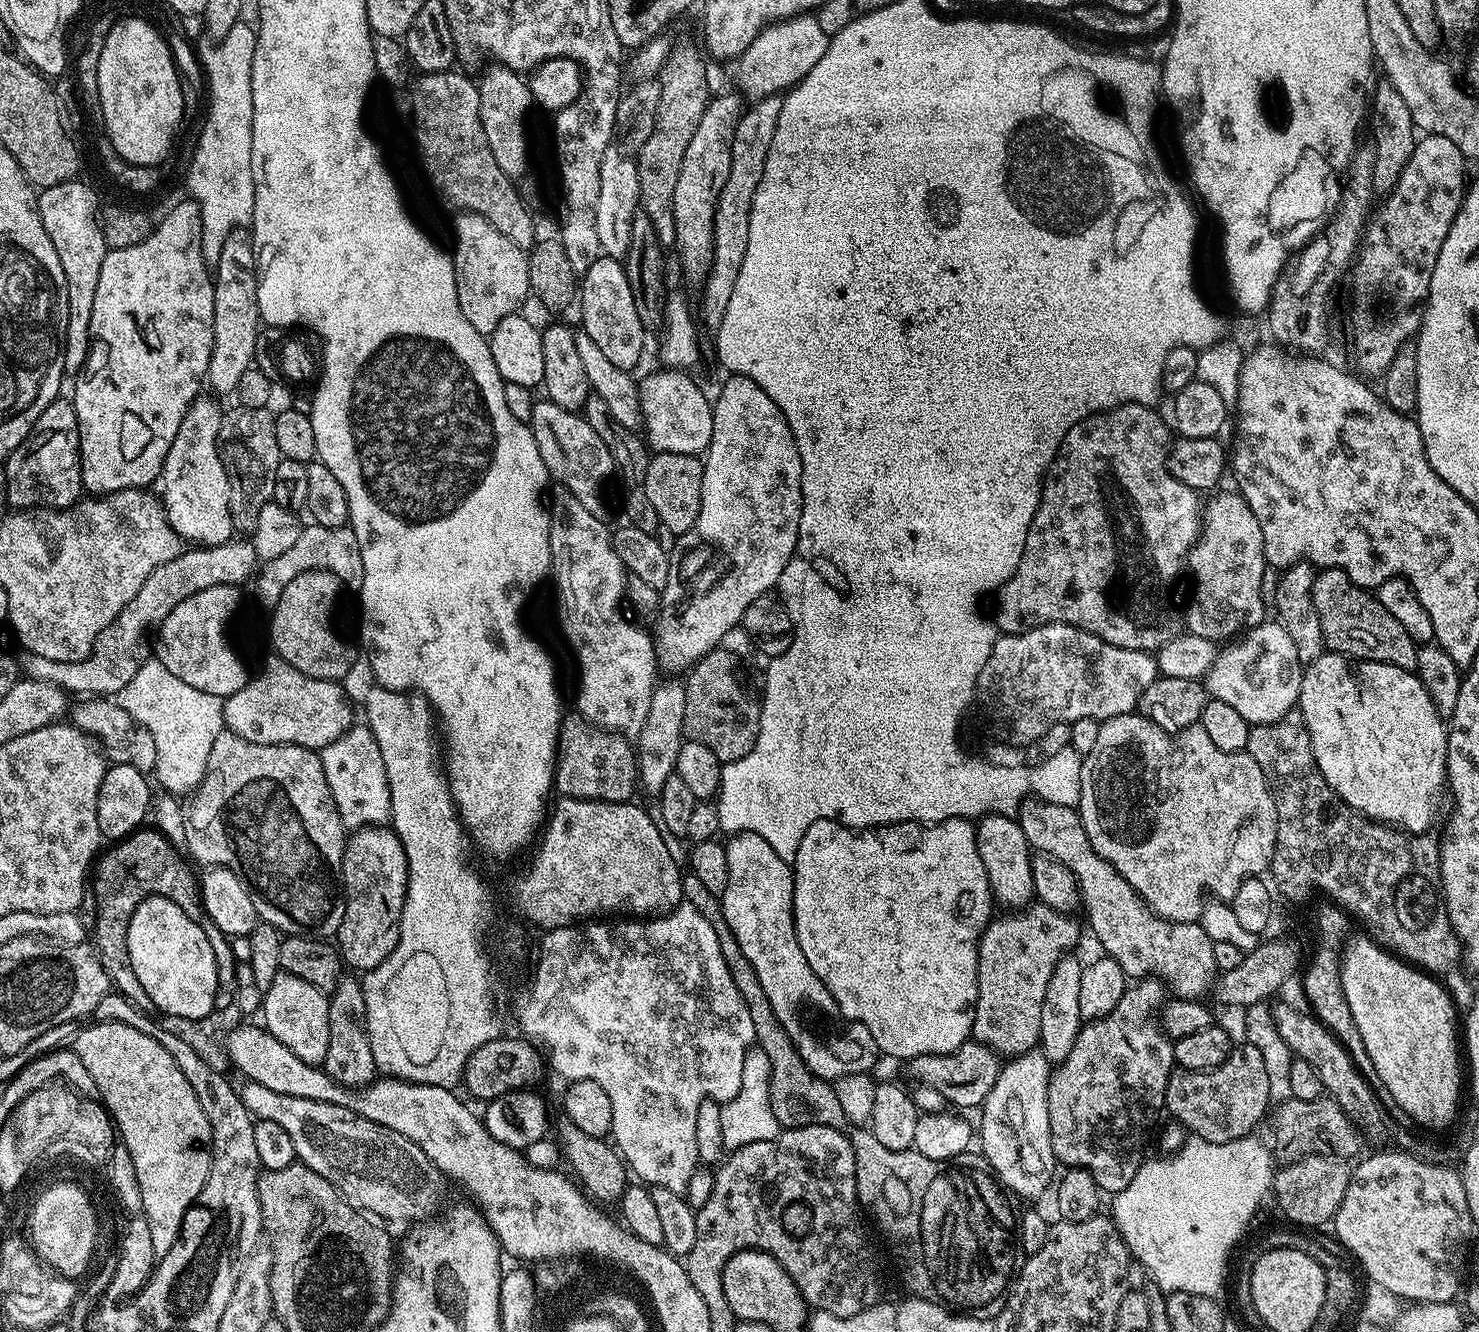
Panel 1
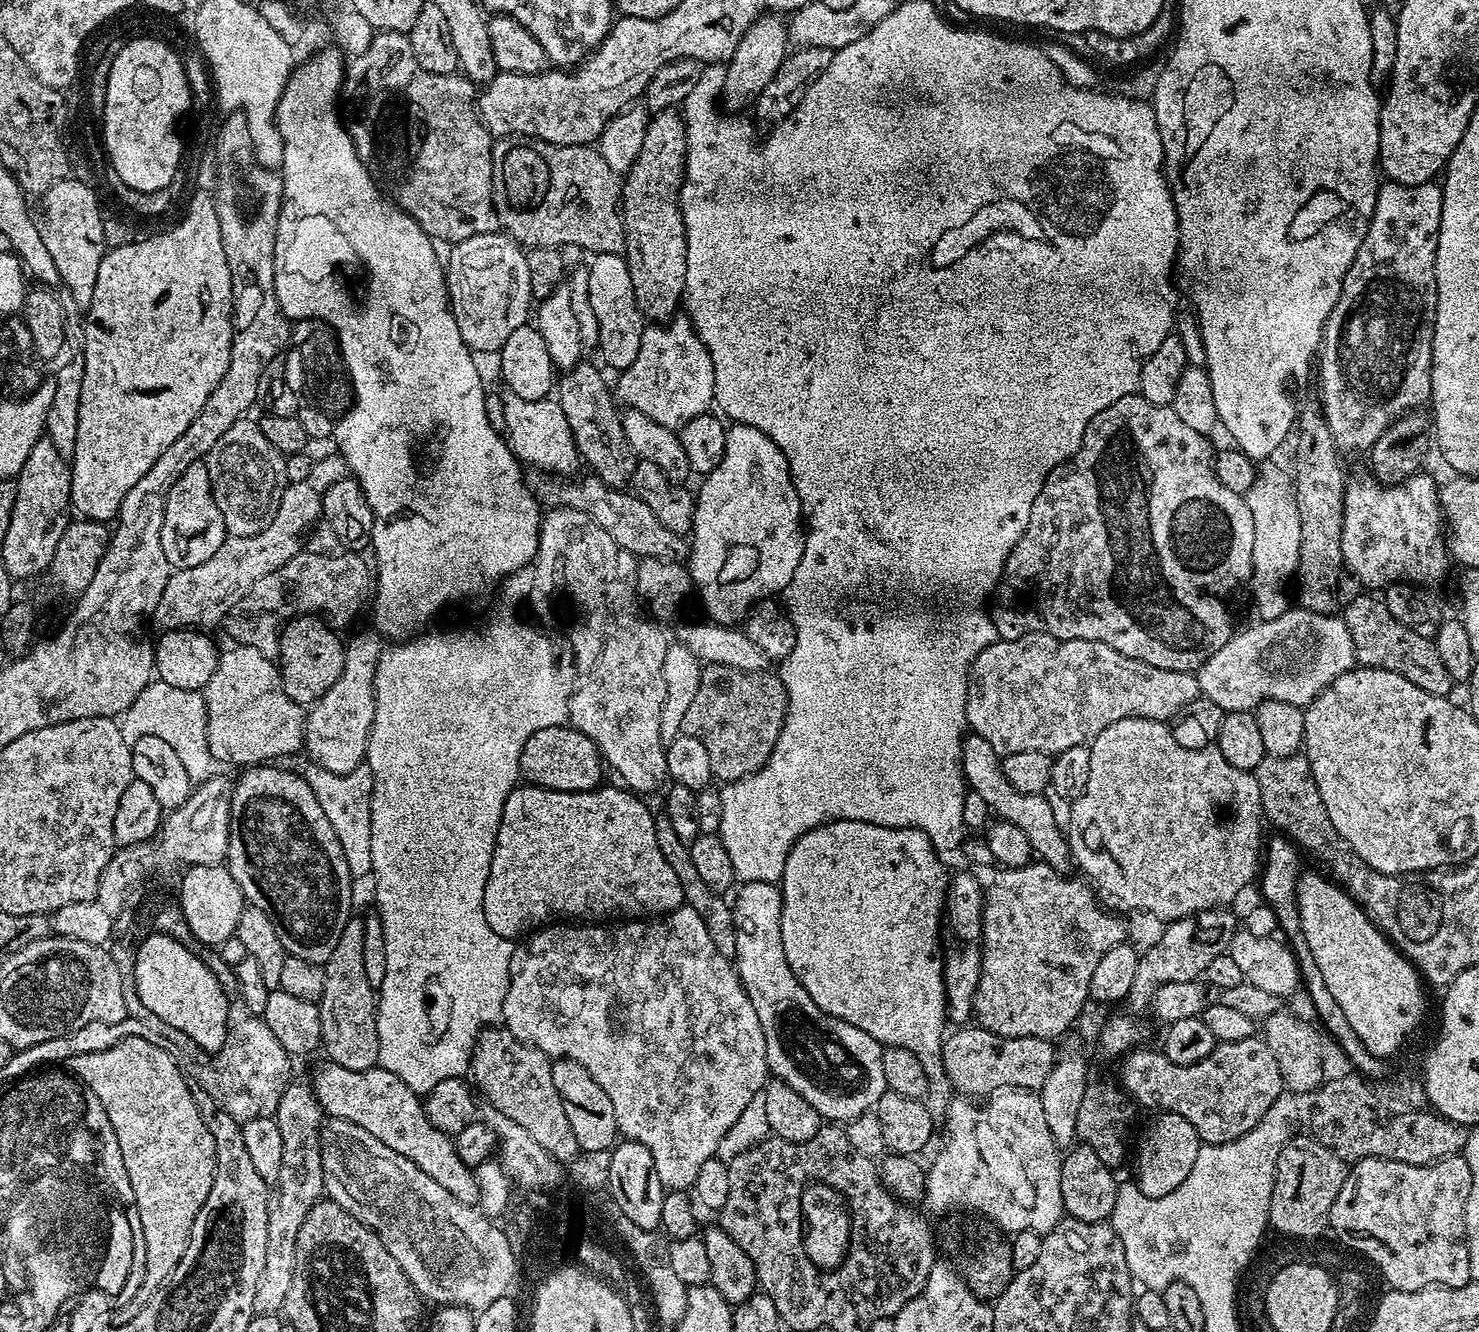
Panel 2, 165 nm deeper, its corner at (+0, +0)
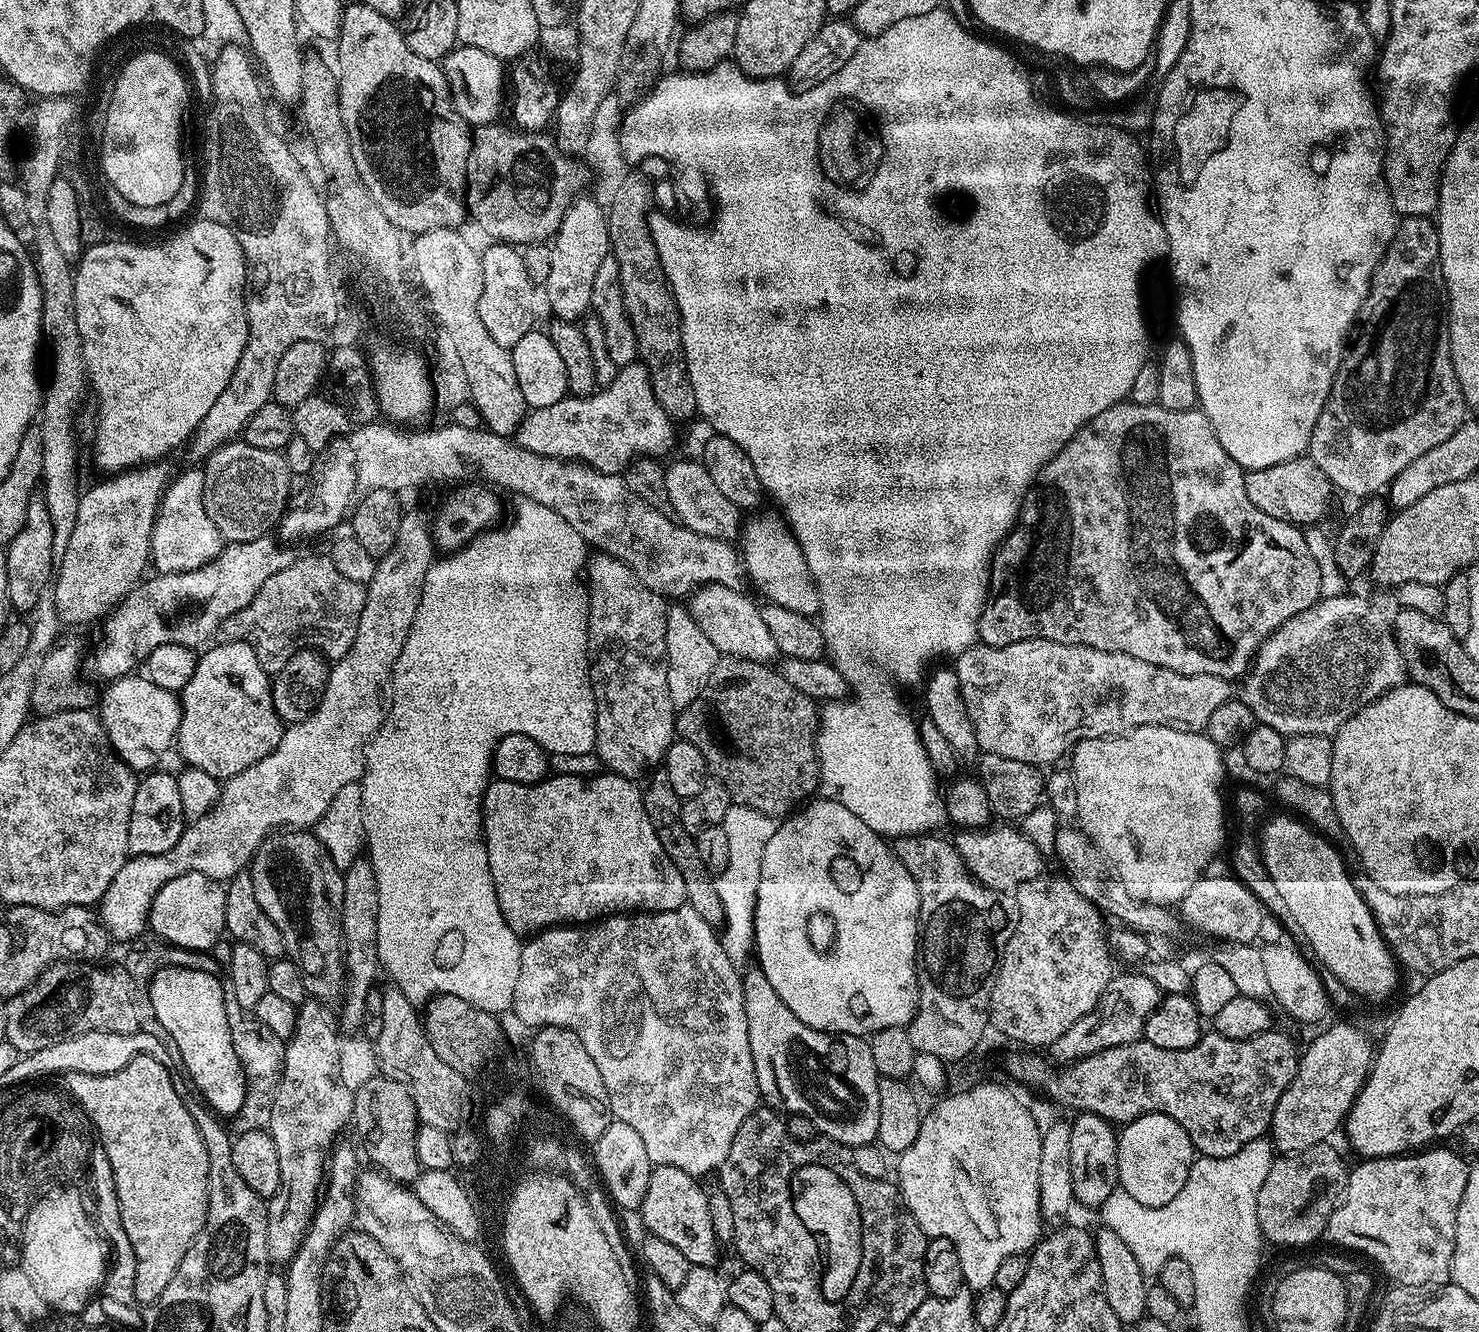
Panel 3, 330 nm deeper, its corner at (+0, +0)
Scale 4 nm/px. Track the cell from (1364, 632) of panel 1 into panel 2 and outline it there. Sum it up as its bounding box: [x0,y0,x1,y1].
[1342,596,1454,696]

